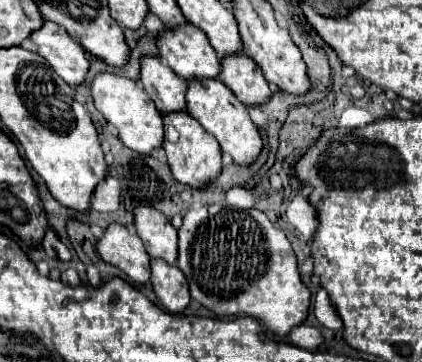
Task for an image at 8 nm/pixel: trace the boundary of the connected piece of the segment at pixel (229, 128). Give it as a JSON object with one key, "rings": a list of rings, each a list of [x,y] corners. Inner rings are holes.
{"rings":[[[203,79],[195,83],[191,81],[187,89],[187,111],[193,119],[201,123],[201,127],[207,133],[211,133],[219,141],[223,153],[229,153],[237,165],[251,165],[261,155],[263,139],[253,121],[249,119],[247,107],[239,103],[239,99],[235,99],[235,95],[231,95],[231,91],[221,81],[217,79]]]}

